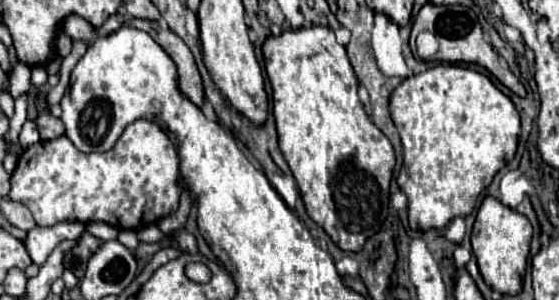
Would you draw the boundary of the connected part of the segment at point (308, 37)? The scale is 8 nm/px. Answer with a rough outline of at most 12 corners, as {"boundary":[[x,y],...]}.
{"boundary":[[322,25],[268,37],[306,211],[362,251],[396,157]]}

